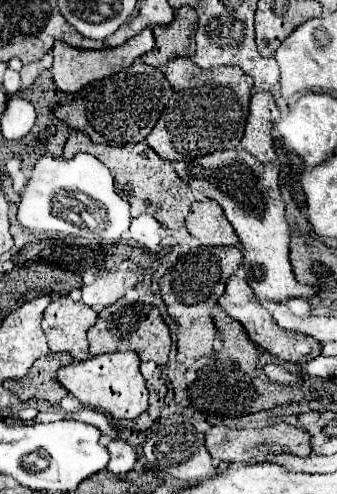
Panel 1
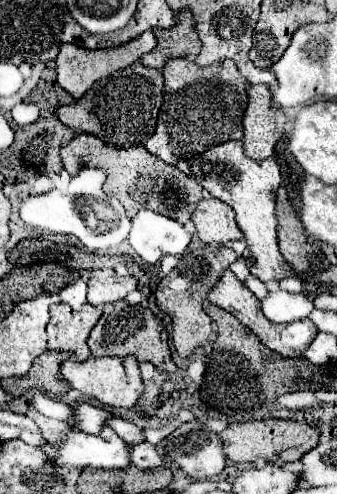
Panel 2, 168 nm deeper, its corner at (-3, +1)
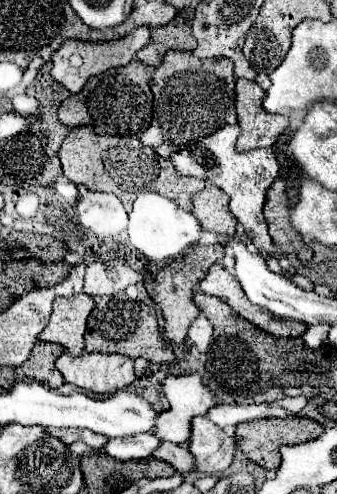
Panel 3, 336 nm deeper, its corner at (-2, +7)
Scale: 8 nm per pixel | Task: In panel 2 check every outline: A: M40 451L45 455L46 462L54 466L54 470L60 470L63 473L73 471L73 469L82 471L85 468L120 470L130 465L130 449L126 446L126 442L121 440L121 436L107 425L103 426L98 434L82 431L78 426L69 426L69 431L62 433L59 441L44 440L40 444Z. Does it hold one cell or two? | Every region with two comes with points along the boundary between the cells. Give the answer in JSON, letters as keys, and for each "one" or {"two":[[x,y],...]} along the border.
{"A":"one"}

